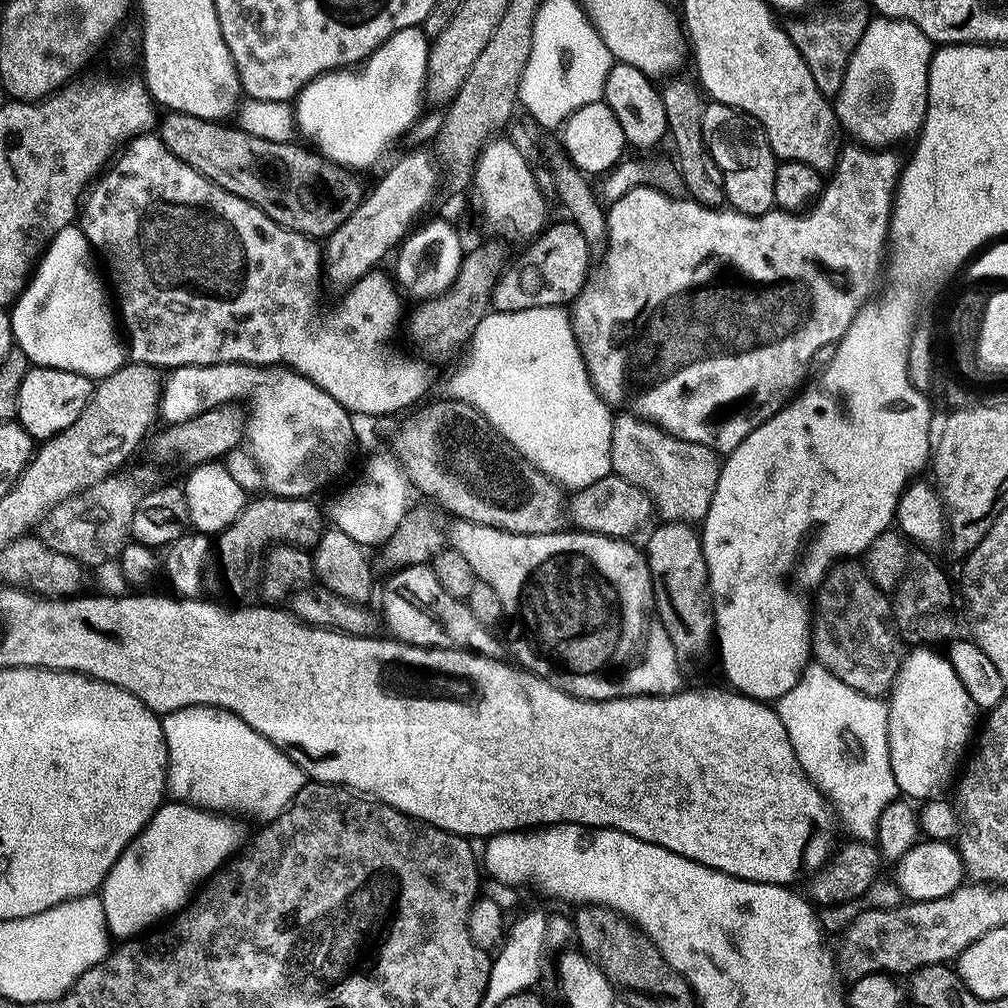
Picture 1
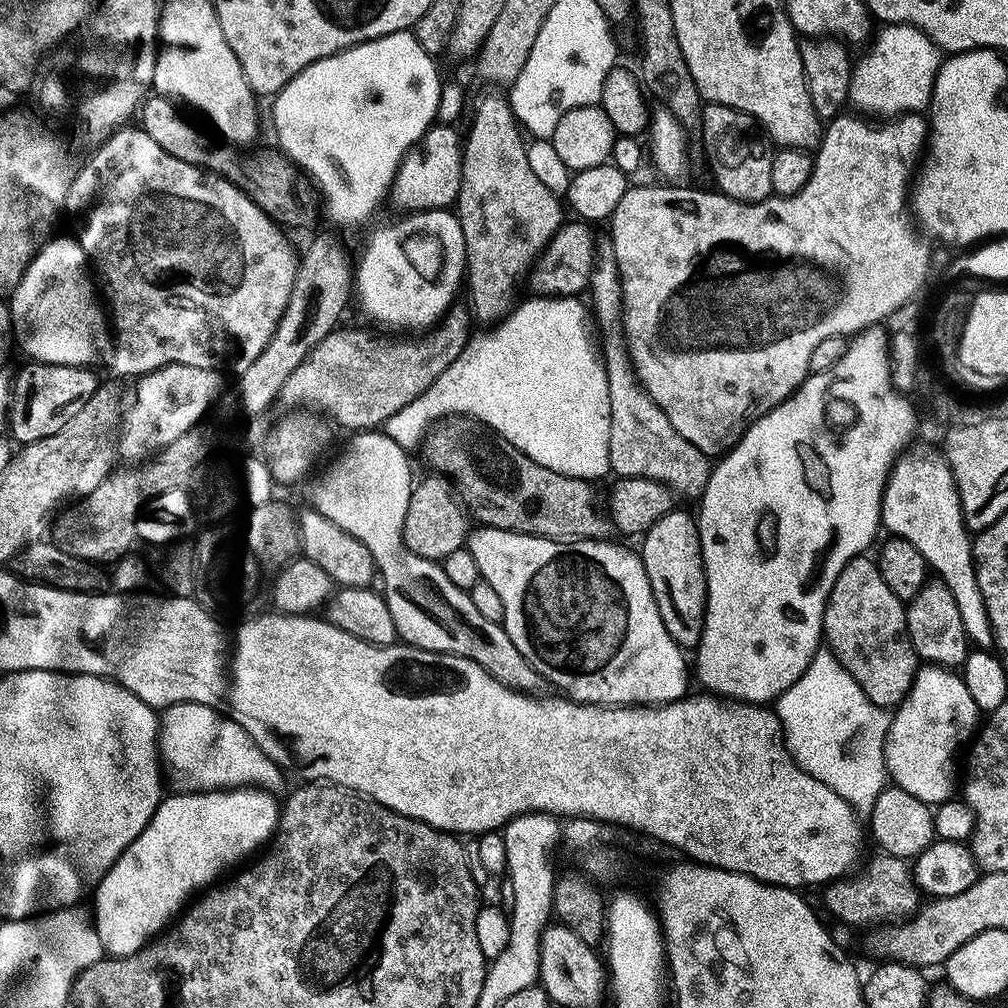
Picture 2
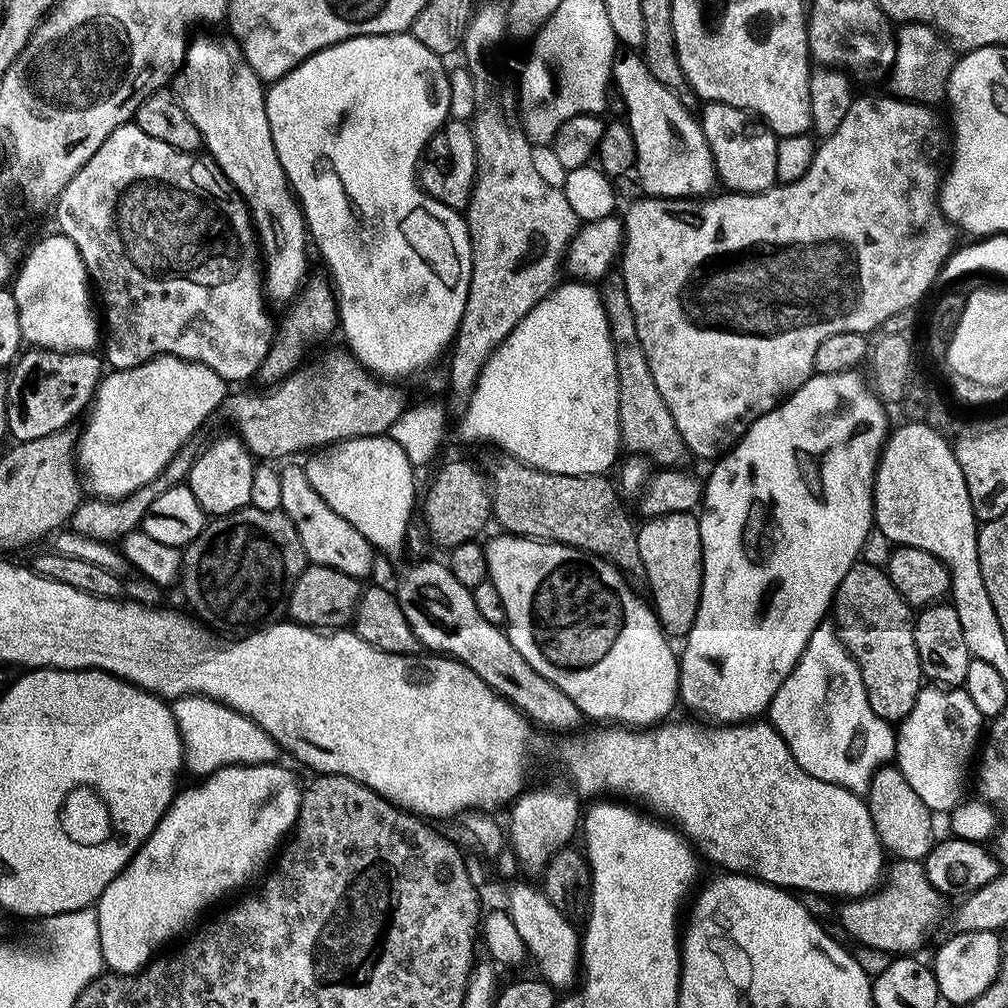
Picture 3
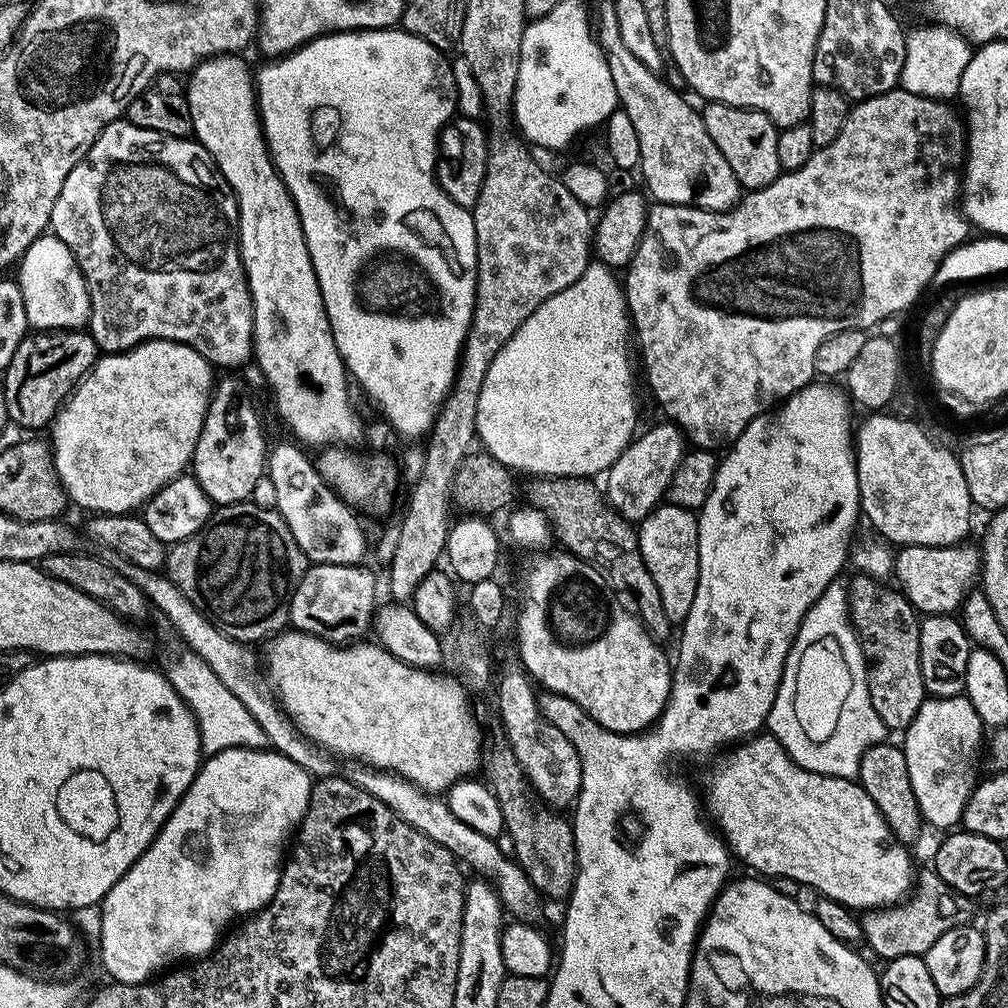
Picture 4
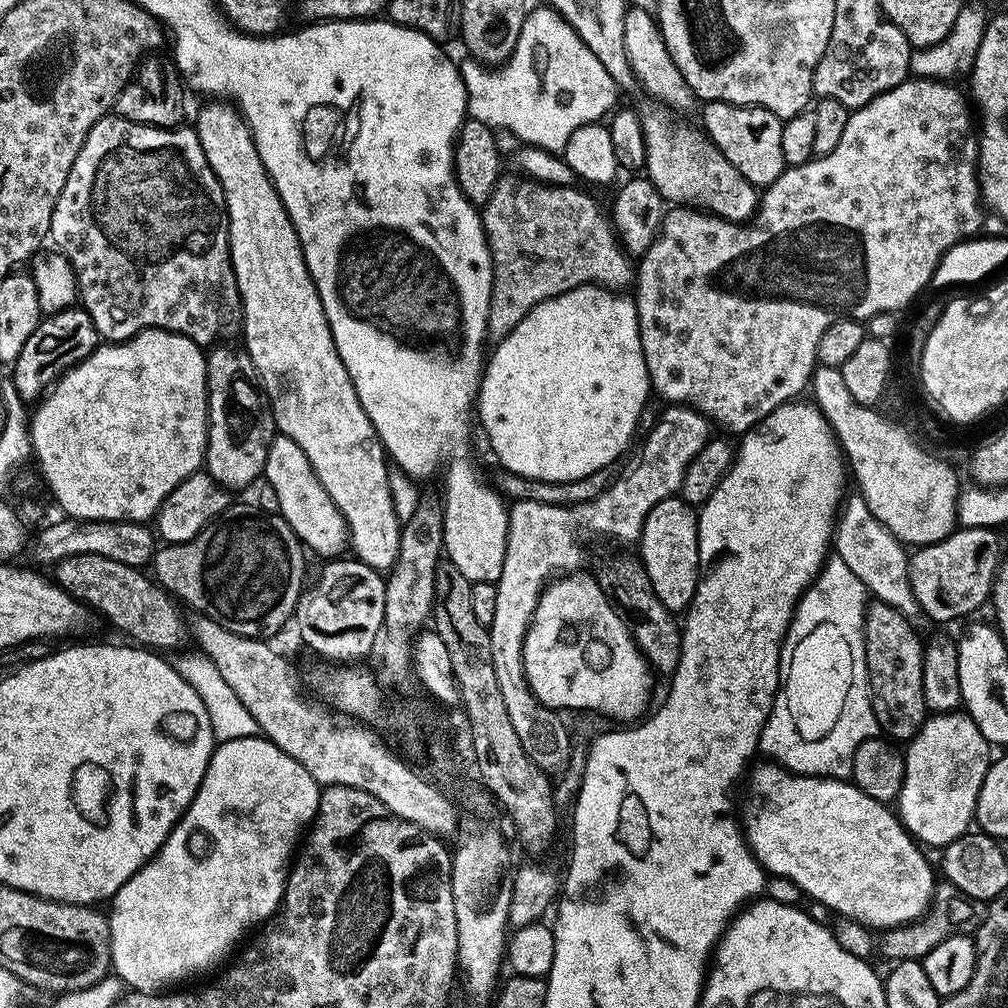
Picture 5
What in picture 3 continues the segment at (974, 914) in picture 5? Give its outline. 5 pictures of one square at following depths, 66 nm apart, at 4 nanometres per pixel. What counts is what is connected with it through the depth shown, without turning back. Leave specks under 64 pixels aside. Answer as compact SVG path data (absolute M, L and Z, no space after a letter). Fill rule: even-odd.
M914 860L895 861L892 877L883 885L884 893L880 896L880 904L868 900L872 898L856 898L840 912L840 920L844 928L860 940L864 936L864 944L876 952L894 952L892 954L916 954L924 944L924 939L932 932L932 927L940 920L944 912L945 897L924 876L923 863ZM904 915L908 915L908 920ZM888 916L888 920L886 917ZM884 927L888 929L884 932Z

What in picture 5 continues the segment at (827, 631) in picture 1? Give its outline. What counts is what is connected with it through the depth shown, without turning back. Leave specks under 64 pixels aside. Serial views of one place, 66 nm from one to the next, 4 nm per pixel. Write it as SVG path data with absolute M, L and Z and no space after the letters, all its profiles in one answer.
M869 603L864 613L864 649L868 663L868 691L872 693L872 709L879 731L885 732L883 735L893 741L911 742L929 715L922 694L924 644L916 633L916 627L913 621L907 620L889 604Z

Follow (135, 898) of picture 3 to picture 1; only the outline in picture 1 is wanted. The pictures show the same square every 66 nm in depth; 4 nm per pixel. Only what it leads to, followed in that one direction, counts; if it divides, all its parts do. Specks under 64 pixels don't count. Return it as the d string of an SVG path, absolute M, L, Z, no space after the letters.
M161 804L160 809L150 818L150 822L129 842L128 849L116 859L103 882L104 917L109 933L113 937L132 938L135 932L142 931L147 924L152 924L163 916L171 917L179 913L208 877L241 847L240 828L232 820L235 819L219 812L195 808L192 804Z

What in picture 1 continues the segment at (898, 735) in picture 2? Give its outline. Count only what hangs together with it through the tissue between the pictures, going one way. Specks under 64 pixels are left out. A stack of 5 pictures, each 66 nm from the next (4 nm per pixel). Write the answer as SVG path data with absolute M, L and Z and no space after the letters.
M928 646L918 647L920 648L914 651L911 649L905 655L904 664L900 668L900 674L890 693L888 700L888 745L890 746L891 769L894 771L897 789L909 799L928 800L939 793L937 791L947 784L952 774L955 775L960 764L958 759L962 760L965 755L964 746L971 734L973 737L978 707L970 698L967 688L965 688L949 657L928 649L931 648Z

